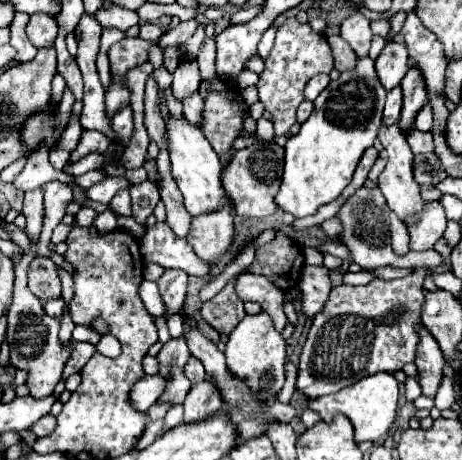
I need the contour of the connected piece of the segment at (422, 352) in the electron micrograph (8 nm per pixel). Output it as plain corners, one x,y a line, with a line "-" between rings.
417,326
417,336
419,336
419,344
417,344
417,358
415,358
415,366
419,370
417,380
423,388
425,396
435,396
441,384
441,378
445,374
445,358
441,354
441,348
437,346
437,340
425,330
425,326

